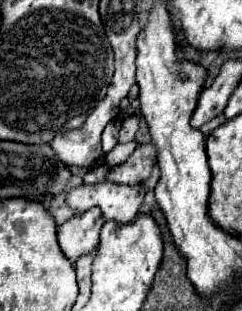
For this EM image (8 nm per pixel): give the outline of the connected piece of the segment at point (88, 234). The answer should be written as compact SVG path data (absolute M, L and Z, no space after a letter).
M98 208L78 214L58 228L58 242L66 258L76 262L82 254L90 254L98 246L98 234L104 226L104 218Z

